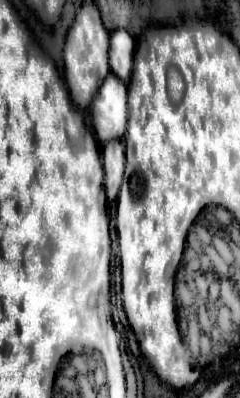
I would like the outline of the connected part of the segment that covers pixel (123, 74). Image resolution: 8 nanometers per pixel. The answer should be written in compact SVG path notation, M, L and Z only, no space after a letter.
M123 28L113 30L109 46L109 66L111 72L115 72L115 76L119 76L123 82L127 82L131 76L133 52L135 52L135 40L131 38L131 34Z

